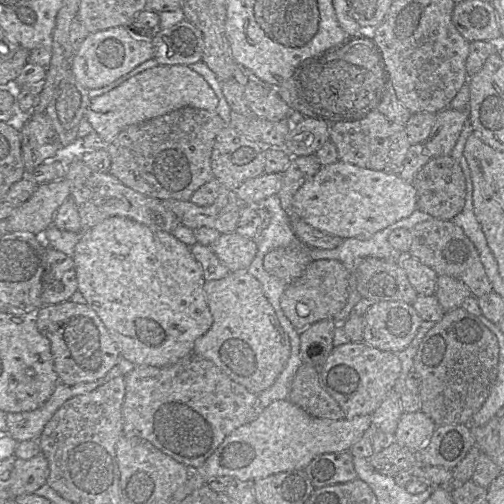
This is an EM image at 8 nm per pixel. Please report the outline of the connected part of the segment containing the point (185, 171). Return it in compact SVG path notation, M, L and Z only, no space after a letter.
M189 104L131 126L109 145L110 173L124 185L153 200L189 202L213 180L212 156L219 135L226 129L217 109Z

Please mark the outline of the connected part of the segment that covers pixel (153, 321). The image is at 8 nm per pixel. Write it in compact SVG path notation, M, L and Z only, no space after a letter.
M110 214L93 224L82 224L75 230L73 244L68 257L74 274L73 290L81 304L95 310L95 318L99 327L114 346L117 353L134 365L164 365L181 355L192 352L194 339L202 335L212 323L212 316L206 304L205 279L202 269L193 258L190 247L177 240L167 228L140 222L119 214Z

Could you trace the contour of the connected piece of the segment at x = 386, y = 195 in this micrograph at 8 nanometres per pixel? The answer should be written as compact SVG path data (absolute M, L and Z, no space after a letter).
M342 158L324 163L312 178L298 188L290 197L292 215L310 227L333 238L354 238L386 230L413 215L418 207L415 185L402 180L398 174L358 166Z

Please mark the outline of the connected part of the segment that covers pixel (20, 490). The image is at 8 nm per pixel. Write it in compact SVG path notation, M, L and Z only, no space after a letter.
M43 454L31 459L16 458L11 485L8 488L12 498L25 494L34 494L41 486L47 483L49 465Z

